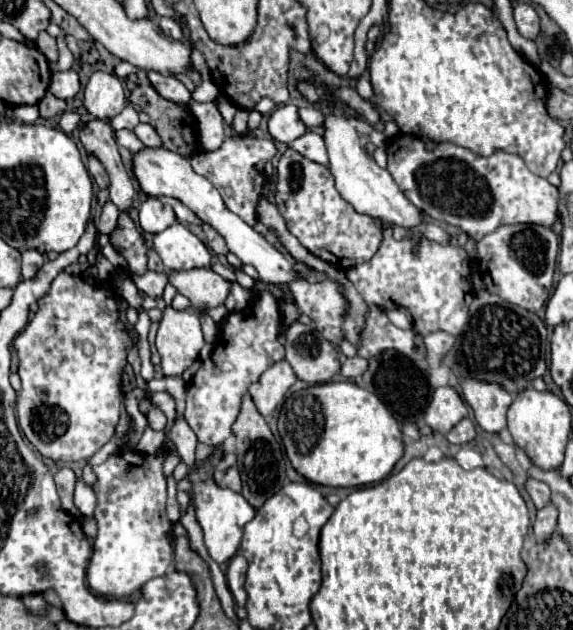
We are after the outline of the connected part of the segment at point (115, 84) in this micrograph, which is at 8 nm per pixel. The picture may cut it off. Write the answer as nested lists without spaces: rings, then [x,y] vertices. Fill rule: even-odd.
[[[97,71],[85,87],[85,109],[103,121],[113,119],[125,107],[125,89],[121,79],[111,73]]]

